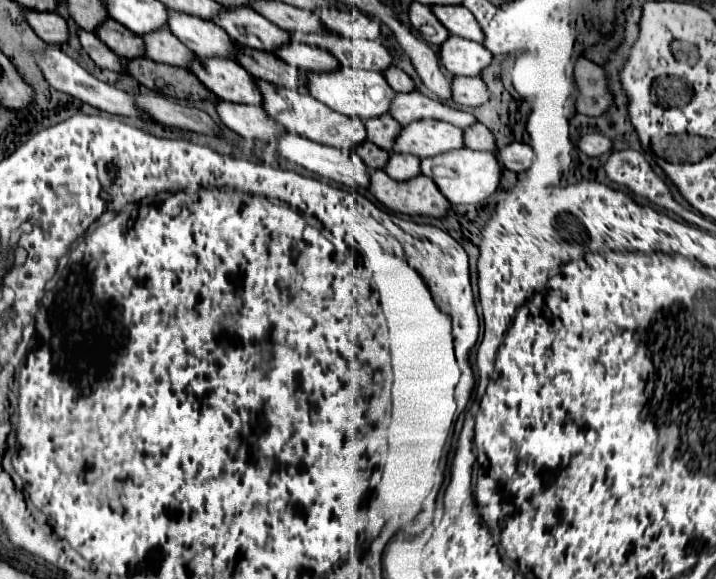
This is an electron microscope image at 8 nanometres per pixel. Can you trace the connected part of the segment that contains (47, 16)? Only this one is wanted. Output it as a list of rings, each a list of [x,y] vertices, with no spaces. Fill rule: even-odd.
[[[25,9],[23,11],[29,27],[45,41],[45,43],[65,43],[67,41],[67,21],[61,19],[57,13],[51,11],[33,11]]]

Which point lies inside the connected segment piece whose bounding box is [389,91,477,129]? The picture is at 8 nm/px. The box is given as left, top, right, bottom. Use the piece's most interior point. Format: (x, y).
(406, 107)

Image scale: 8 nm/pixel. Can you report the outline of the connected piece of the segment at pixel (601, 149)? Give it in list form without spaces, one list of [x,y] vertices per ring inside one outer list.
[[[583,135],[577,141],[577,149],[589,157],[599,157],[599,155],[611,151],[611,145],[613,145],[611,139],[603,137],[603,135]]]

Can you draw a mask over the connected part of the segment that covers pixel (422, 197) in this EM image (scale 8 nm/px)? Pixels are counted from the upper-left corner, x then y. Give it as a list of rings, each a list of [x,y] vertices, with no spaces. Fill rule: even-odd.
[[[373,169],[369,171],[369,191],[391,211],[407,215],[443,217],[451,205],[425,175],[417,175],[409,181],[395,181],[385,175],[385,171]]]

